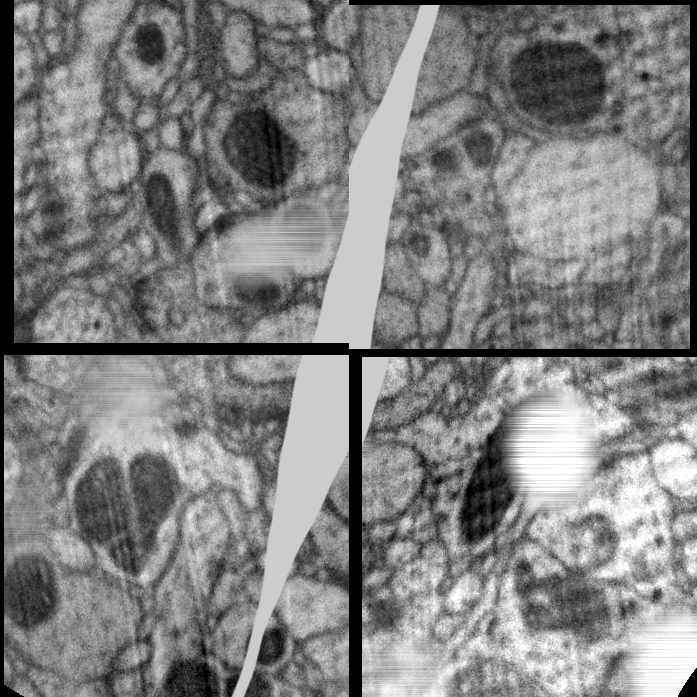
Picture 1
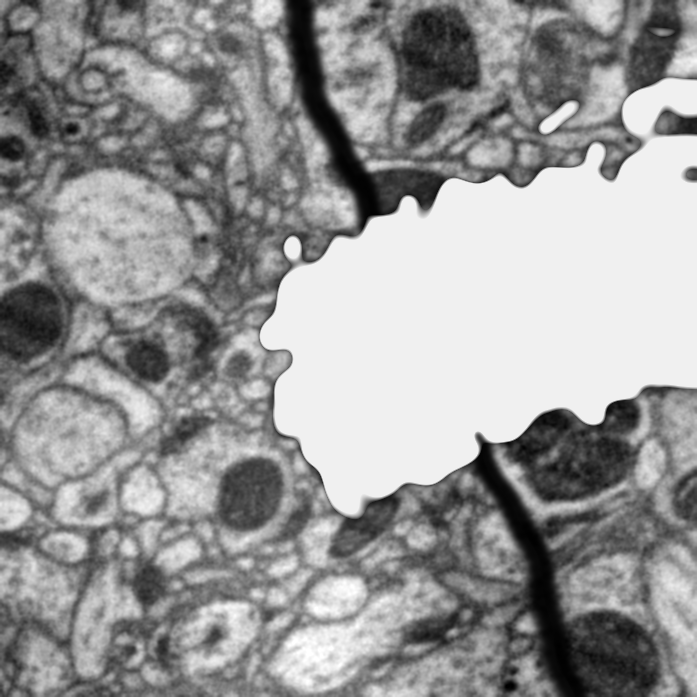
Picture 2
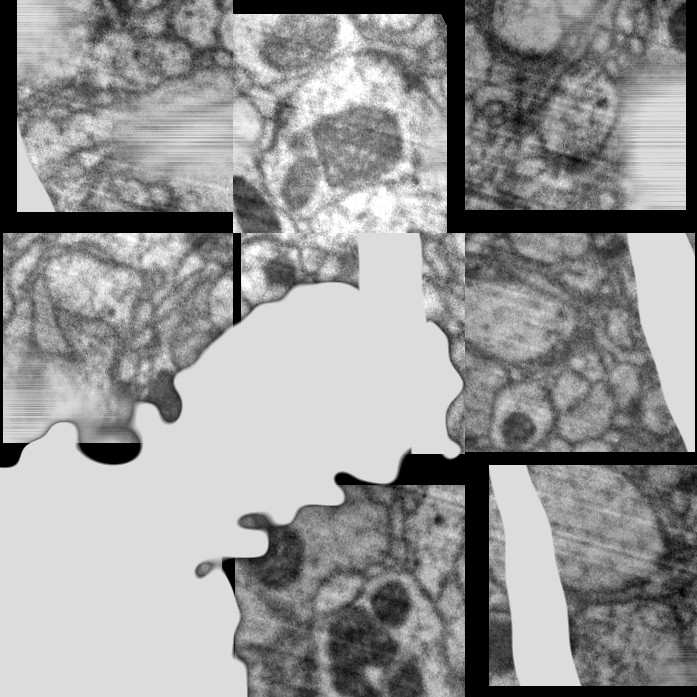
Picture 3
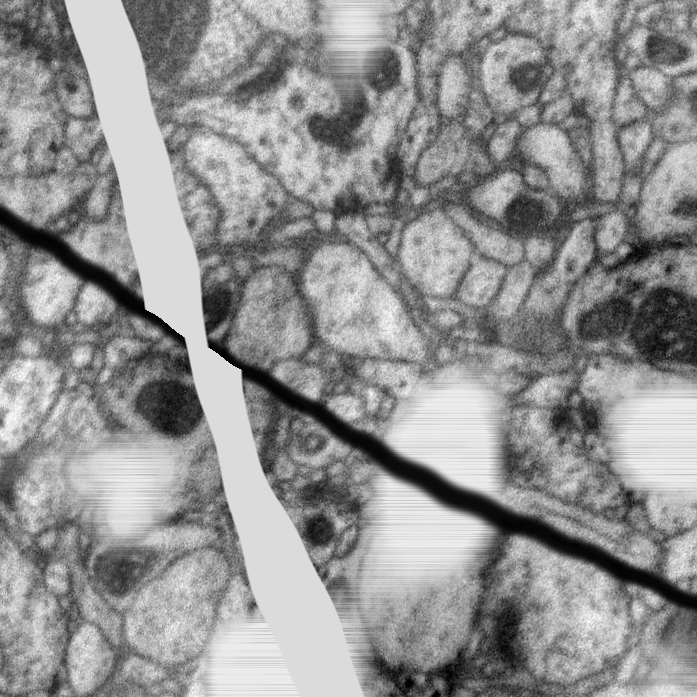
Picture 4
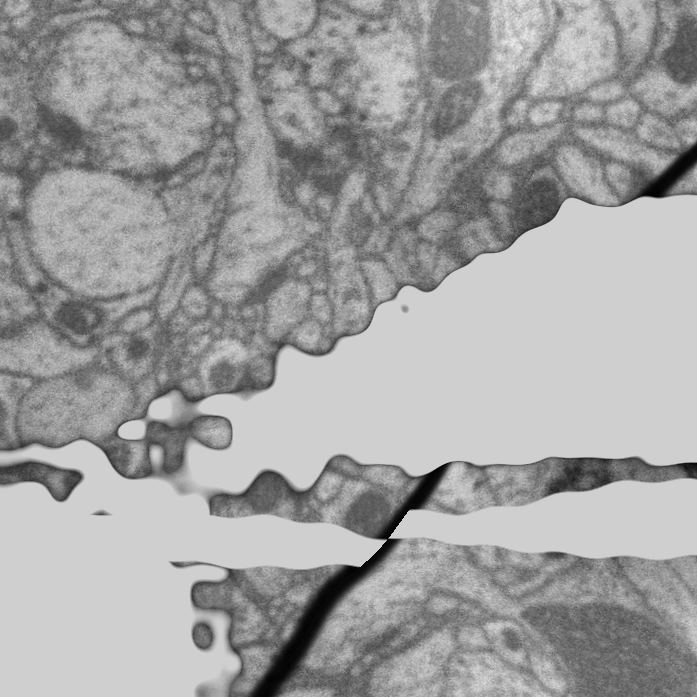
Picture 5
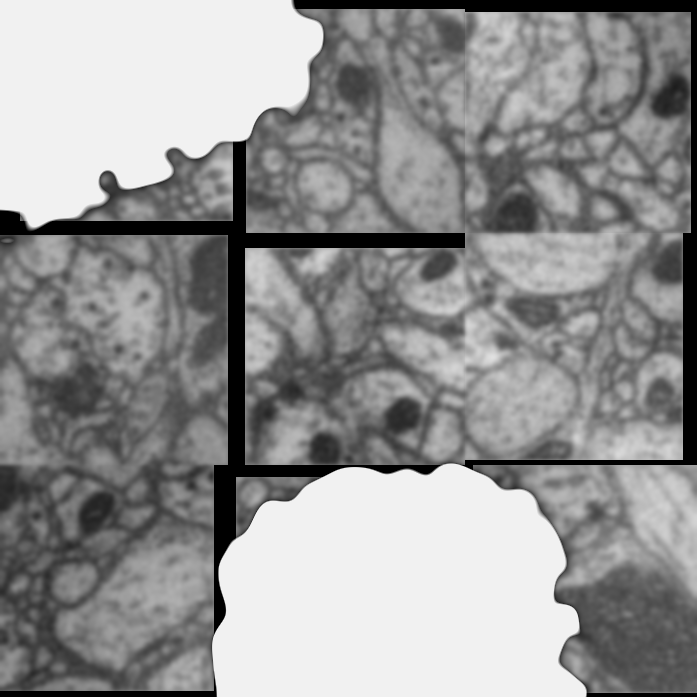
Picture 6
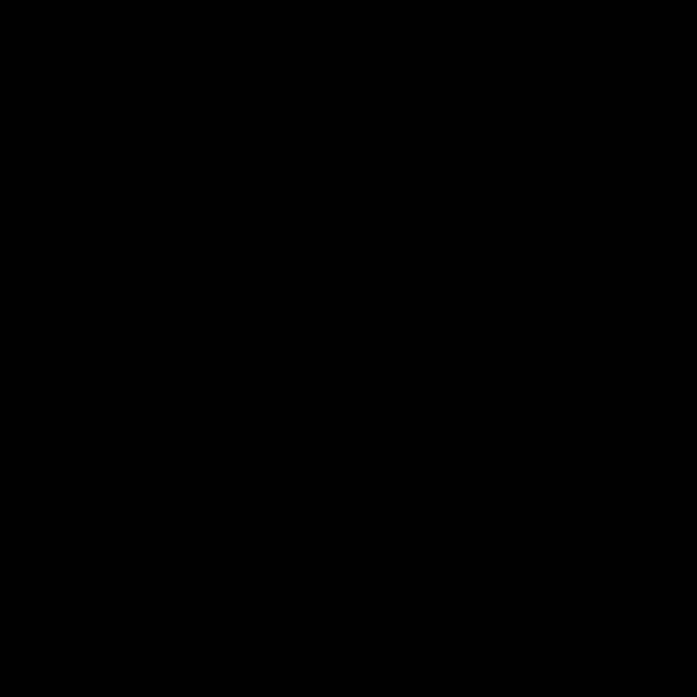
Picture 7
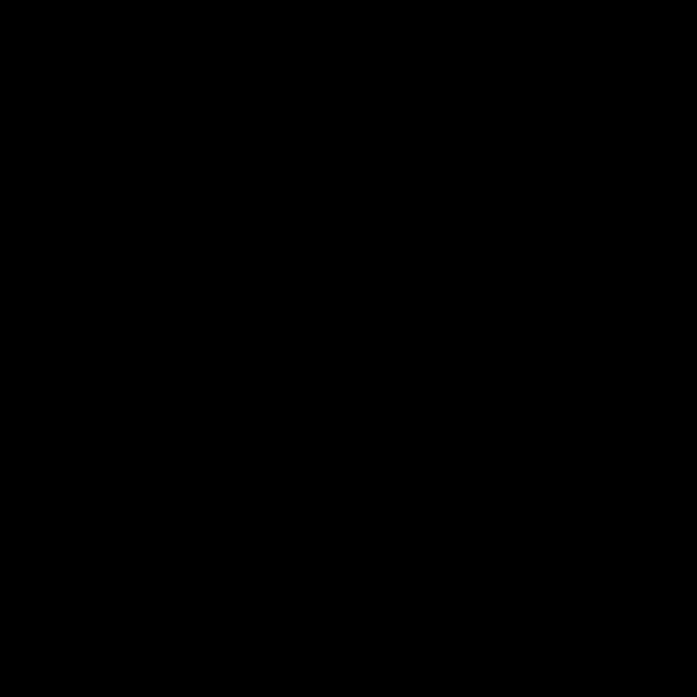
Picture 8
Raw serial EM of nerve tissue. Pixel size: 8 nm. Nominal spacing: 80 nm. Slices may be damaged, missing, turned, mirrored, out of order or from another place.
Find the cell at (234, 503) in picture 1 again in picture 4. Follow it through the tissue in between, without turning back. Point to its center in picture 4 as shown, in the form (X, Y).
(452, 153)

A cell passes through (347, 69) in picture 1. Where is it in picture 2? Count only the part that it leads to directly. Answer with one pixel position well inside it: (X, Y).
(142, 494)

